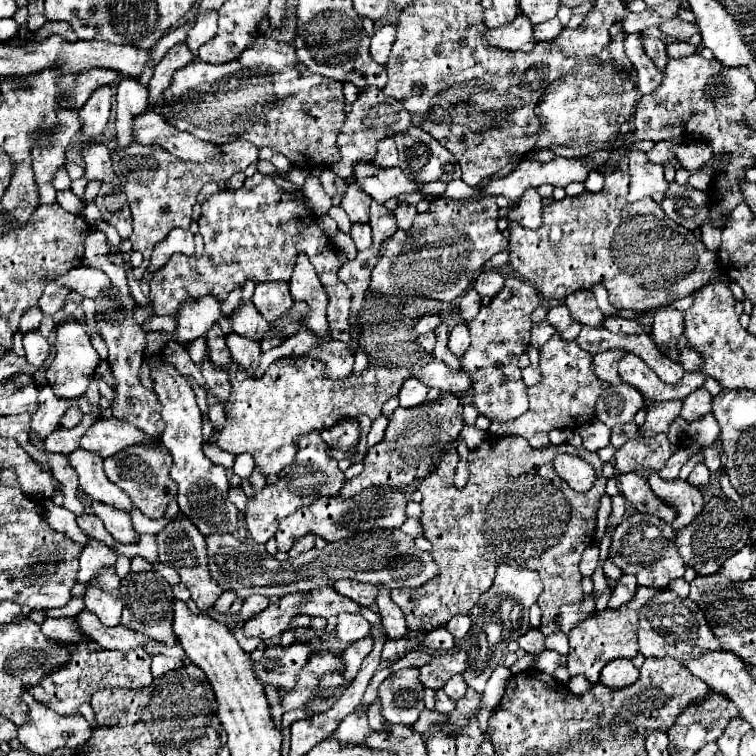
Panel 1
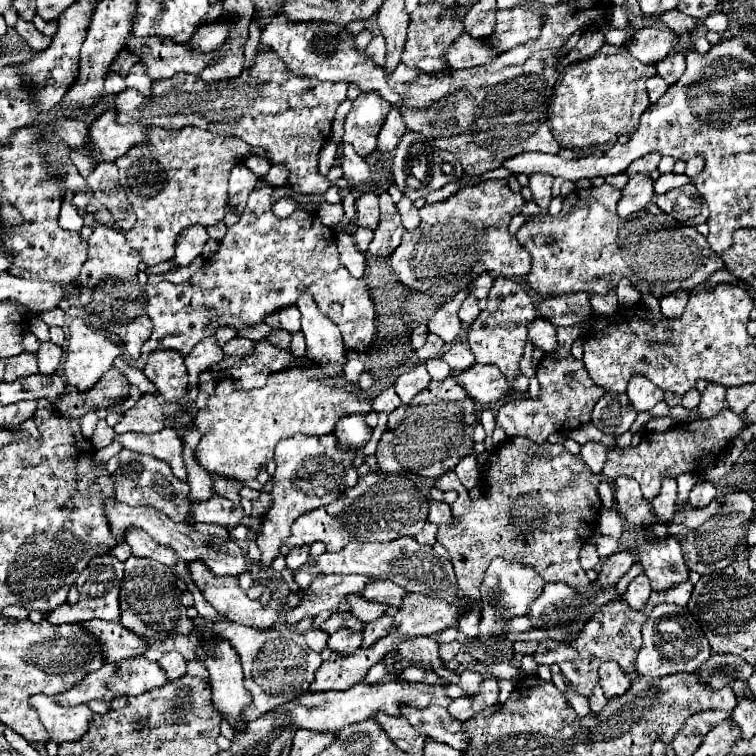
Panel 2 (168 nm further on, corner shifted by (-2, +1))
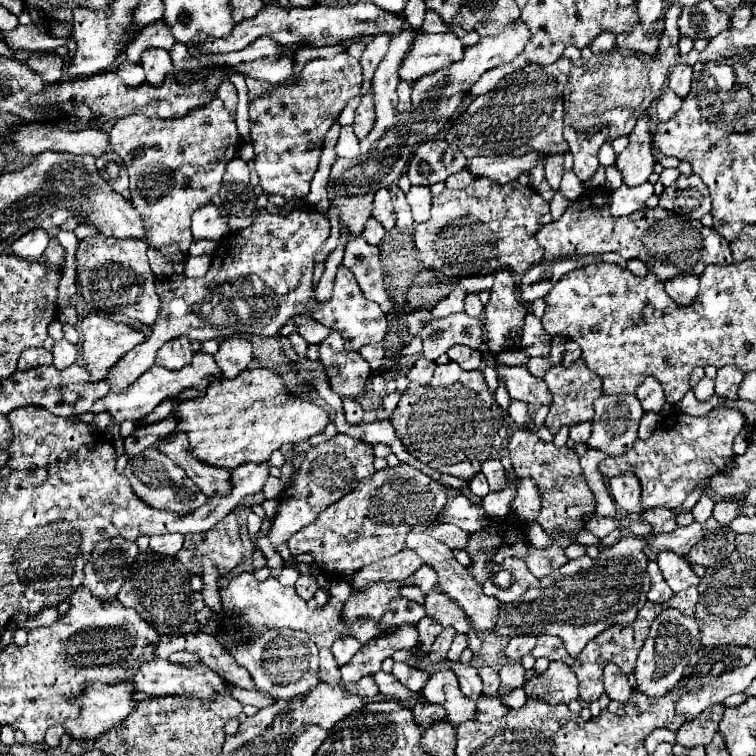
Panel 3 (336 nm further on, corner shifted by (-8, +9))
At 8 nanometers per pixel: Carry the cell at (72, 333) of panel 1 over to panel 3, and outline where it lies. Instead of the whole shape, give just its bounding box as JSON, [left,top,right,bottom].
[80,314,144,382]

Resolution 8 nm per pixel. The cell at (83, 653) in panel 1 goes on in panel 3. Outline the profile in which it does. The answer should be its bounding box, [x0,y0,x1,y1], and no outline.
[132,658,228,700]

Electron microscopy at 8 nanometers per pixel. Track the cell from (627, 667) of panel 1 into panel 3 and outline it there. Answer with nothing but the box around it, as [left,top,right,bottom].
[604,662,632,702]

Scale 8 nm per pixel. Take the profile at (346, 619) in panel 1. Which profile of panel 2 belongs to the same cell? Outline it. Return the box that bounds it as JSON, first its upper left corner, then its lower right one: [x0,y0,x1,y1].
[328,630,362,656]

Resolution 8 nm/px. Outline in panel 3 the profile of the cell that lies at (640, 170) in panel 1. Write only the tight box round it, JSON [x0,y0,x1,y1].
[610,182,654,216]

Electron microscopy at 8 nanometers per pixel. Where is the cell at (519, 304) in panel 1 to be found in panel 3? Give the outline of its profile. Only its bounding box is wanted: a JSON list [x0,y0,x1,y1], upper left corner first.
[484,270,528,356]

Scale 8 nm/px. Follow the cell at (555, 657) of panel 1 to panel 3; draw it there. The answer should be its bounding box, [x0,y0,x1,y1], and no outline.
[524,662,578,704]

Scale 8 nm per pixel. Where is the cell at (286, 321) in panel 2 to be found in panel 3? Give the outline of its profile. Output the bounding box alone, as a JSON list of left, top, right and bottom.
[292,316,330,344]

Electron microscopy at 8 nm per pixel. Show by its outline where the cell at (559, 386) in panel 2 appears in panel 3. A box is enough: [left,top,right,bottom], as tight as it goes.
[544,360,602,434]

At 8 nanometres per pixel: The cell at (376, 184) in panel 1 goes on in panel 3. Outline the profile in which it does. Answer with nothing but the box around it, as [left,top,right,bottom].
[336,126,360,158]

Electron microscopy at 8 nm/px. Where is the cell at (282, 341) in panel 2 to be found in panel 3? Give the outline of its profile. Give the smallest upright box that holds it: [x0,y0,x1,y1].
[288,332,308,356]

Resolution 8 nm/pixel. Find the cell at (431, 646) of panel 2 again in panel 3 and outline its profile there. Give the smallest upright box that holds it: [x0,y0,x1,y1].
[444,660,482,700]

